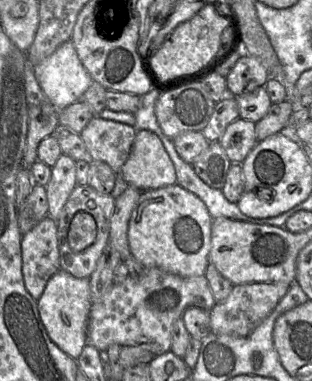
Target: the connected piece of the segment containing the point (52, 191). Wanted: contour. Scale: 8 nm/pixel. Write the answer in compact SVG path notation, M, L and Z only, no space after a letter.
M61 154L51 168L51 178L46 185L48 199L48 216L57 221L71 192L77 184L76 160Z

